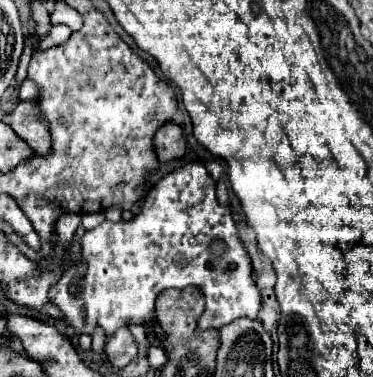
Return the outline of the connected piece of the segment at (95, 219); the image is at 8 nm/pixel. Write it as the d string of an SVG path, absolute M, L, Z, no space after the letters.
M98 212L98 214L84 214L84 216L82 216L82 226L84 226L86 230L94 230L94 228L100 226L104 220L106 220L106 218L104 218L104 212Z

